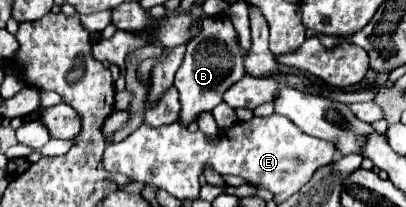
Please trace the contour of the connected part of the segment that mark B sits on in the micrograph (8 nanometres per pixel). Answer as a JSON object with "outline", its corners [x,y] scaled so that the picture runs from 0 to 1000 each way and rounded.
{"outline":[[[557,77],[537,87],[507,87],[498,116],[493,164],[468,193],[453,300],[433,348],[429,415],[443,444],[443,609],[478,599],[493,551],[522,541],[542,493],[547,454],[581,406],[601,367],[601,261],[591,242],[591,213],[581,203],[581,145]]]}

